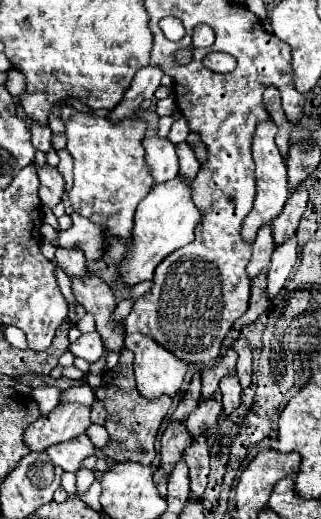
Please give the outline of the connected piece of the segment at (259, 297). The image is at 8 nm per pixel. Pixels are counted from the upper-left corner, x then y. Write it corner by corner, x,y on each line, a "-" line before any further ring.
263,274
263,276
257,276
257,278
253,280
253,284
251,284
249,308
247,308
247,312
237,320
239,326
251,324
251,322
255,322
261,314
267,312
267,308
269,308
269,300
267,300
265,290
267,290
267,276

